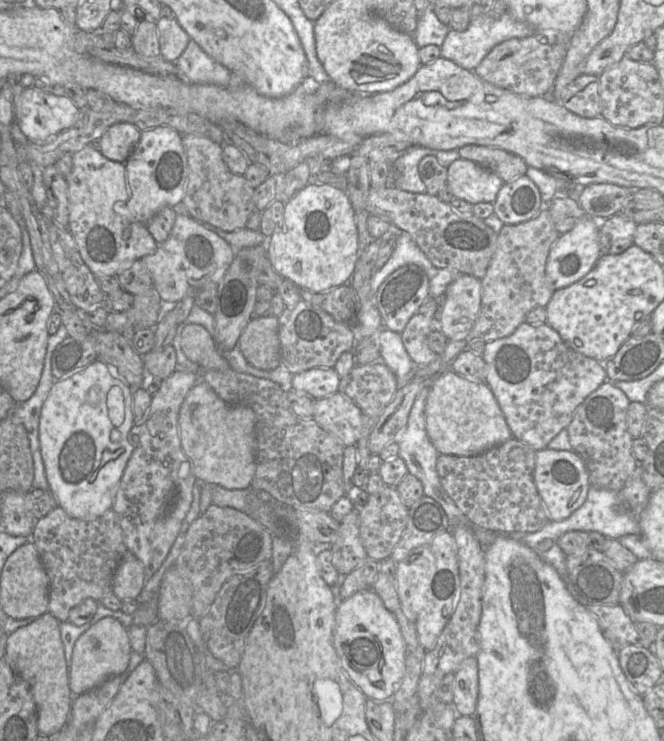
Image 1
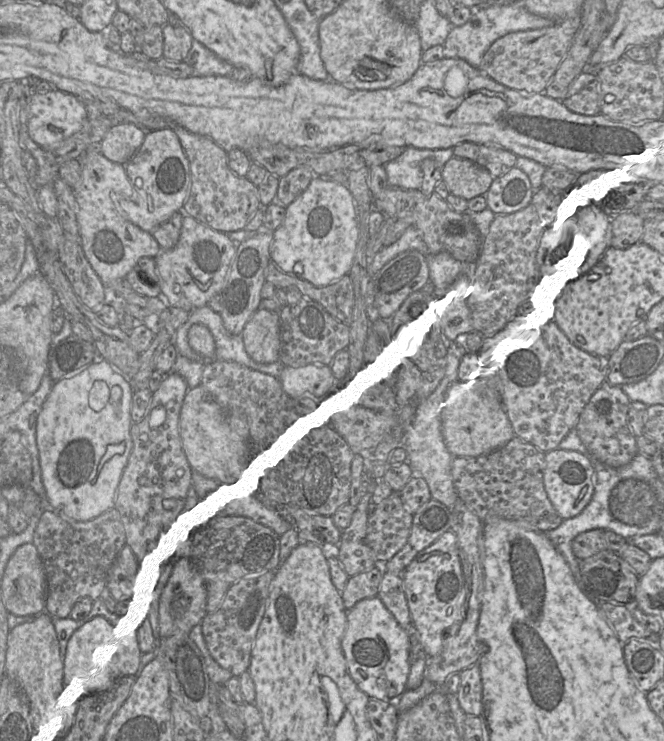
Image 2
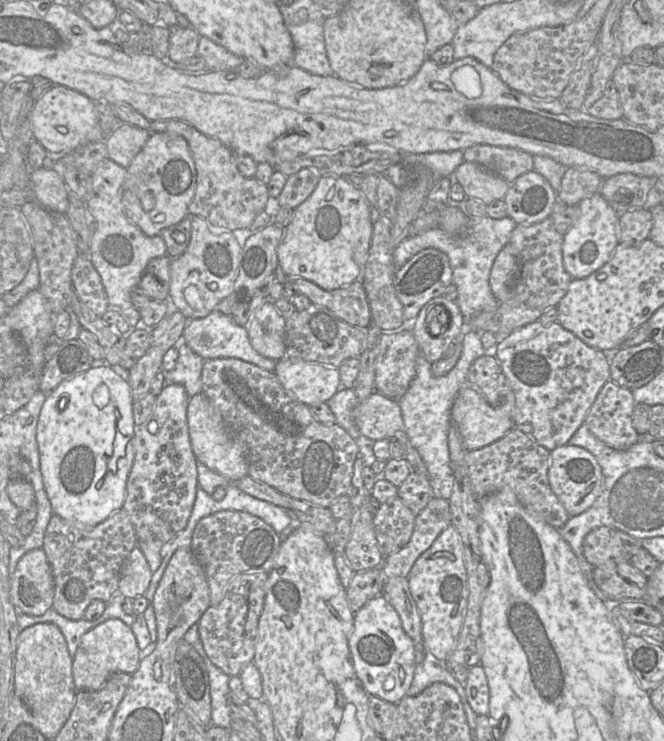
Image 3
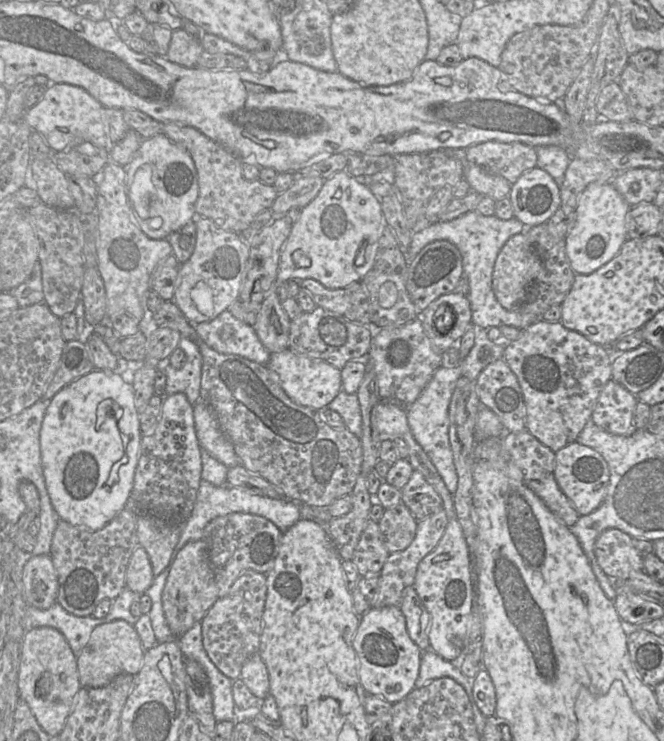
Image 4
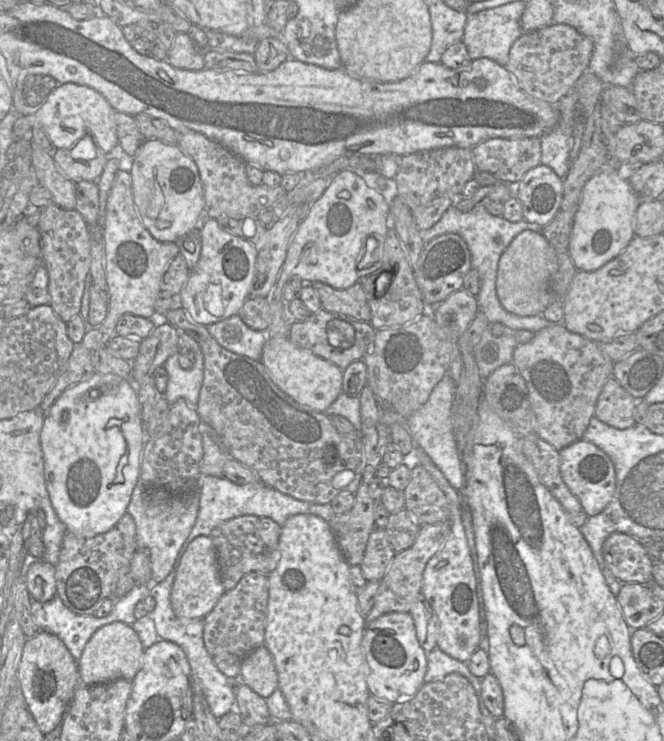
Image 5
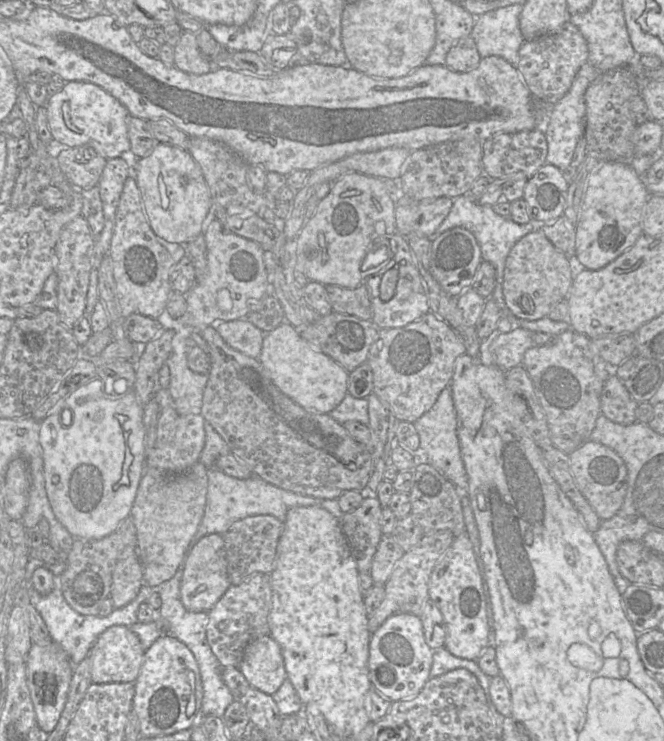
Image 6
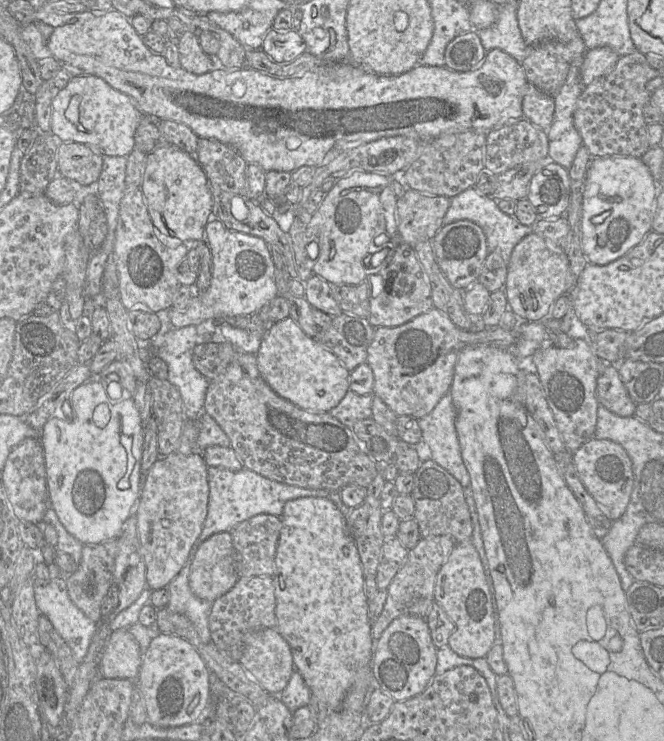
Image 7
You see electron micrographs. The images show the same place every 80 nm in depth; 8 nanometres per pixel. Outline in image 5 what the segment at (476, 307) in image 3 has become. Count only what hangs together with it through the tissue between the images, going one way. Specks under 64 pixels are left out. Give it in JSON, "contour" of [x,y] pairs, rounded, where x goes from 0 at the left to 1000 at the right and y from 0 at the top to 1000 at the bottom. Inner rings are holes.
{"contour":[[[681,277],[654,305],[645,310],[634,312],[633,317],[637,327],[643,329],[654,321],[670,316],[690,316],[700,325],[708,339],[711,363],[718,364],[723,374],[723,391],[717,398],[721,420],[732,426],[738,437],[755,436],[768,444],[789,444],[806,449],[828,440],[848,437],[848,433],[825,433],[816,425],[785,428],[768,422],[755,412],[747,395],[752,350],[770,325],[780,316],[795,309],[815,312],[812,304],[800,302],[789,296],[782,300],[768,300],[756,291],[742,291],[733,286],[730,279],[708,286],[696,286]]]}

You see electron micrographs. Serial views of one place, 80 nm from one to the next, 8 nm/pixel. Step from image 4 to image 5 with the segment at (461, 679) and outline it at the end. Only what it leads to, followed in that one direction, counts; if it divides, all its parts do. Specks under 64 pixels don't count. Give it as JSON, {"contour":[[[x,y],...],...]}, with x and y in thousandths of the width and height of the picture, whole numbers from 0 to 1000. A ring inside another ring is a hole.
{"contour":[[[658,872],[643,880],[643,904],[639,912],[640,922],[664,916],[678,908],[691,908],[699,912],[712,926],[717,939],[724,941],[724,915],[708,907],[702,893],[676,885]]]}

